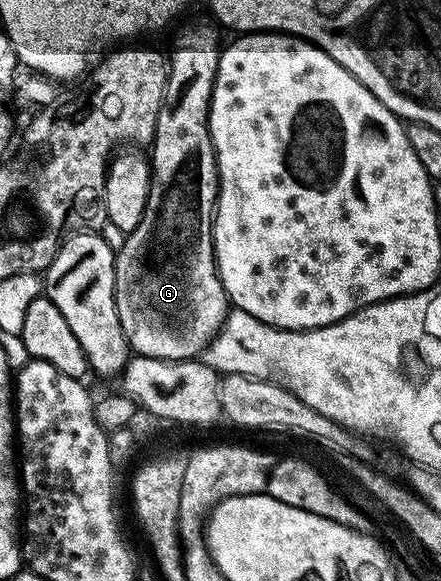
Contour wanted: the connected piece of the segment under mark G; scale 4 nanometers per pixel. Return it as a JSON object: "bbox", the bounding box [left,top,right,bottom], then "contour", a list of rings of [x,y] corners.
{"bbox":[115,18,229,359],"contour":[[[210,18],[195,19],[192,23],[178,24],[179,32],[171,43],[171,55],[169,51],[169,66],[167,69],[167,84],[163,90],[163,100],[157,113],[157,125],[155,126],[155,138],[149,147],[149,162],[151,165],[151,188],[149,197],[145,201],[145,213],[137,225],[137,229],[126,232],[123,244],[118,244],[115,253],[115,304],[117,305],[117,317],[121,321],[121,329],[127,338],[128,348],[135,355],[144,355],[154,359],[194,359],[207,348],[211,338],[219,332],[219,326],[226,319],[229,310],[229,300],[225,289],[219,280],[217,265],[215,264],[215,250],[213,249],[213,237],[211,236],[211,220],[215,218],[215,198],[219,195],[219,170],[215,164],[215,150],[211,144],[211,134],[207,128],[207,109],[211,103],[213,81],[219,64],[220,28]]]}

